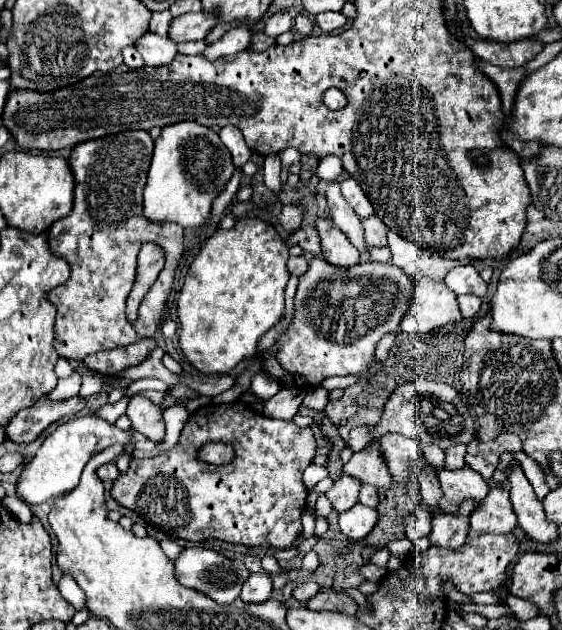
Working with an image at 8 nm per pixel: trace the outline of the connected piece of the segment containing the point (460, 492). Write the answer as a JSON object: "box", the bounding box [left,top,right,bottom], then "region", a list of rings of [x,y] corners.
{"box":[439,467,489,515],"region":[[[463,467],[457,471],[439,471],[439,483],[443,487],[441,509],[455,515],[459,513],[459,505],[463,501],[483,501],[489,493],[489,485],[485,483],[485,479],[471,467]]]}

